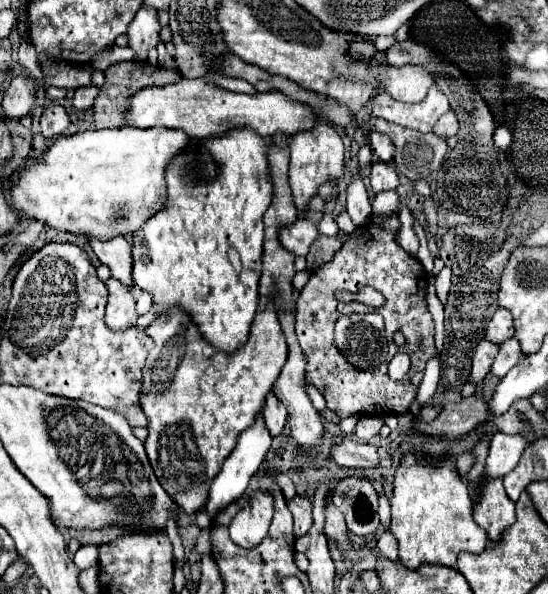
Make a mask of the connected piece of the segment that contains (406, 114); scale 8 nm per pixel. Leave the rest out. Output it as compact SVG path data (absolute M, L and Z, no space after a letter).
M433 84L427 92L427 98L419 104L405 104L393 100L387 92L379 92L371 100L371 114L379 114L381 118L401 124L405 128L413 128L419 132L431 132L437 120L449 110L449 100L445 94Z

